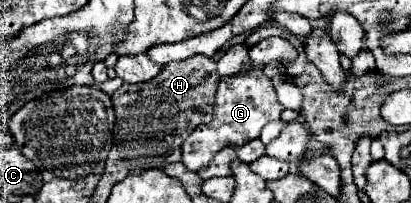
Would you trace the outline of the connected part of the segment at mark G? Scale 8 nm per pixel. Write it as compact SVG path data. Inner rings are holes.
M275 36L271 39L263 39L249 48L249 69L247 71L241 71L231 77L221 77L217 95L215 95L213 121L207 125L199 125L195 131L191 131L191 135L181 145L181 153L183 153L181 161L187 169L191 169L195 173L201 171L203 167L207 167L211 163L211 159L223 147L245 145L247 141L259 137L261 127L267 121L279 119L283 105L277 101L273 83L269 77L265 77L263 69L265 69L265 65L269 65L273 61L291 61L291 59L295 59L295 55L297 55L297 49L283 37Z

